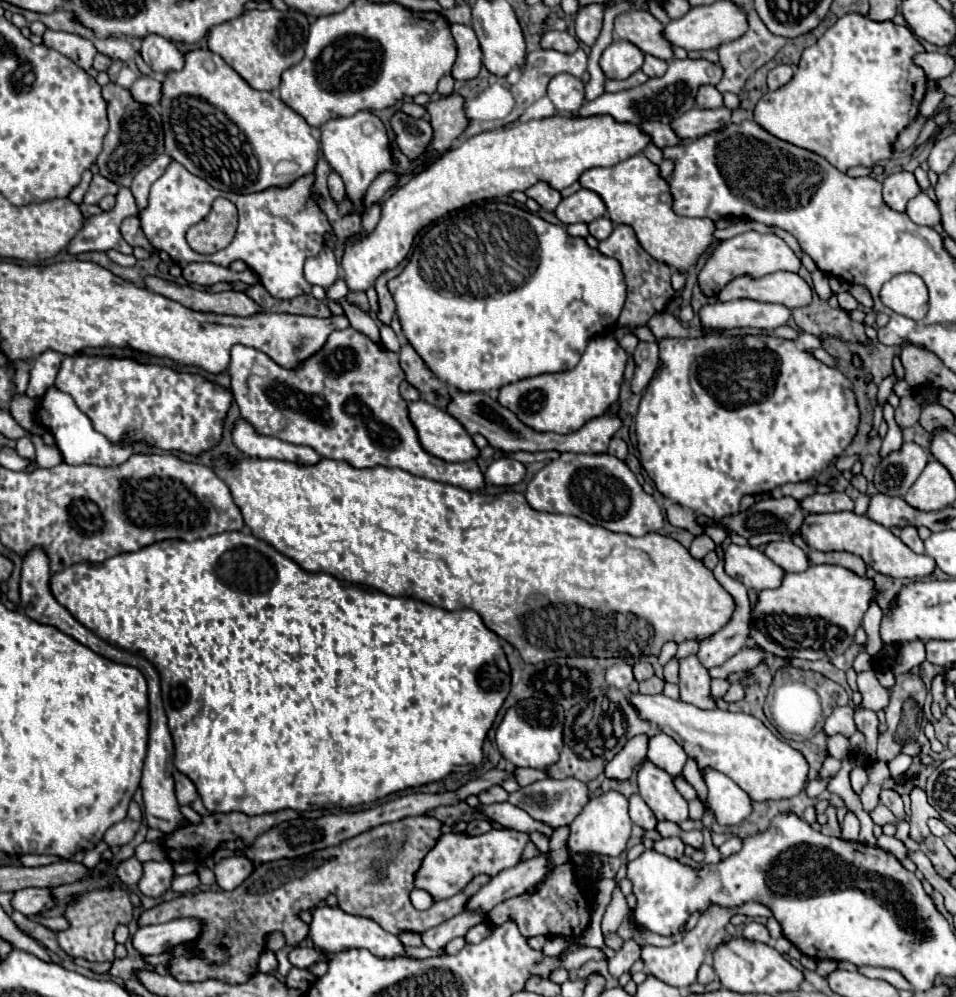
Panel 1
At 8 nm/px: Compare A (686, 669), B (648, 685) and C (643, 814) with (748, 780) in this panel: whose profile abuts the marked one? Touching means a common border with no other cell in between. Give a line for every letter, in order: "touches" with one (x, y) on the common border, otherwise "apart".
A: touches (695, 705)
B: touches (650, 694)
C: apart

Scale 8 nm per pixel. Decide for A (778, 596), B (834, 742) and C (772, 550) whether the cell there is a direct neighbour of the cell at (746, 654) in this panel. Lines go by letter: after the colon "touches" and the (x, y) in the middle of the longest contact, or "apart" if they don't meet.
A: touches (759, 647)
B: apart
C: apart

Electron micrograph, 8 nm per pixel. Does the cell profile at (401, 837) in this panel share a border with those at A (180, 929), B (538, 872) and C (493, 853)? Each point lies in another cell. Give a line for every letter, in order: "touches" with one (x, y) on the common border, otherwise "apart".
A: touches (174, 919)
B: touches (474, 893)
C: touches (421, 862)

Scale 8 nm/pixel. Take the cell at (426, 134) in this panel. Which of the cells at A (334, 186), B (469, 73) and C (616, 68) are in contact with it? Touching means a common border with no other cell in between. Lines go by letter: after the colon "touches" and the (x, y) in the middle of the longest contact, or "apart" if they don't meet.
A: apart
B: apart
C: apart

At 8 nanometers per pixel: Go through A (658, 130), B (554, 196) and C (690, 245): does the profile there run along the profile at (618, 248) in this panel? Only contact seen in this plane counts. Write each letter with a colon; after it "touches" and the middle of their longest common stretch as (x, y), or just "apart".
A: apart
B: apart
C: touches (643, 247)

